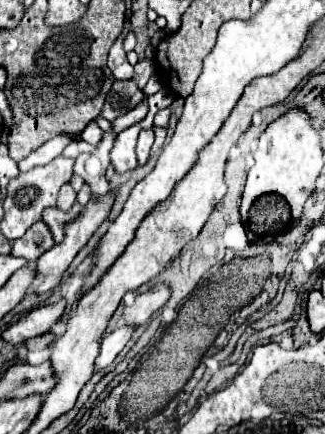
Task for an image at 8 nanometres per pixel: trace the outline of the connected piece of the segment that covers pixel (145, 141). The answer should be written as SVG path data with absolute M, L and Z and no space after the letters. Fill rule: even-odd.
M143 130L139 134L139 140L137 140L137 160L139 160L139 166L147 164L151 146L153 146L153 130ZM139 146L141 146L141 158L139 158Z

